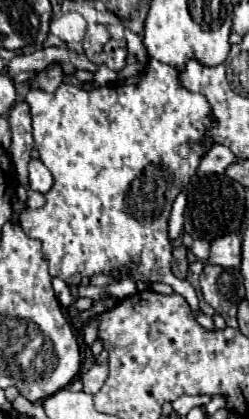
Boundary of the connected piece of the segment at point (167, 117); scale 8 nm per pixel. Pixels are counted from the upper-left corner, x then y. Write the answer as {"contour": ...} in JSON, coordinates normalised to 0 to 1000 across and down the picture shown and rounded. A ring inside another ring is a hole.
{"contour":[[[602,138],[562,205],[450,200],[337,215],[289,200],[241,200],[209,224],[129,210],[104,224],[104,243],[129,267],[137,348],[161,382],[209,411],[217,444],[185,463],[169,496],[80,506],[80,539],[120,568],[169,578],[201,654],[249,663],[273,683],[305,683],[329,659],[361,663],[450,640],[490,644],[522,621],[554,621],[562,649],[530,649],[530,668],[683,678],[699,697],[747,711],[787,749],[795,711],[779,687],[747,668],[715,668],[683,644],[691,582],[675,568],[675,516],[699,473],[771,430],[803,377],[835,358],[819,348],[819,305],[851,286],[851,263],[827,234],[739,215],[715,196],[707,162]]]}

